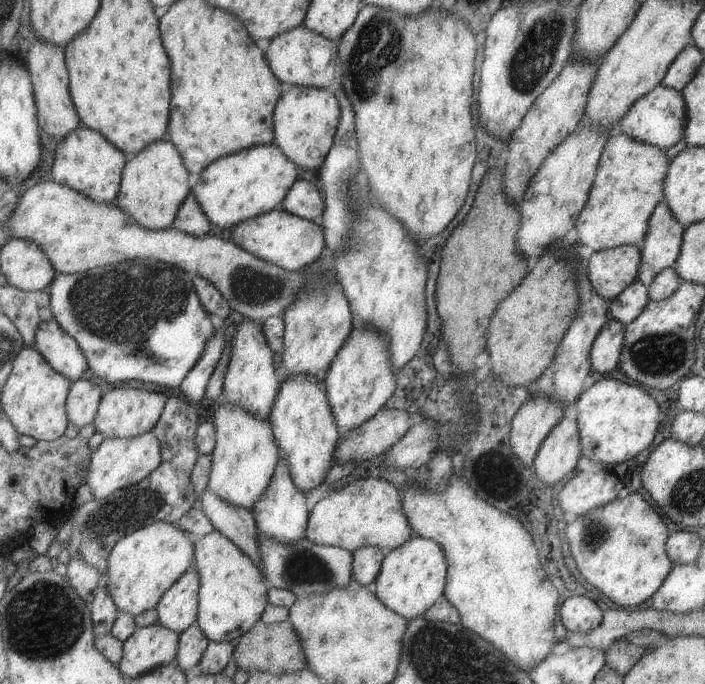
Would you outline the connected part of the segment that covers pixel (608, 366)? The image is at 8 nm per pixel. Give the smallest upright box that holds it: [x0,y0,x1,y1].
[590,318,624,374]

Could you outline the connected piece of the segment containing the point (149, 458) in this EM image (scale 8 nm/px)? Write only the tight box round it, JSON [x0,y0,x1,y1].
[86,431,161,500]

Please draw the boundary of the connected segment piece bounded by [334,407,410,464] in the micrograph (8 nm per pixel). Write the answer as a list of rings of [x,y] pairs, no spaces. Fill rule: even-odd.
[[[381,407],[371,418],[340,435],[341,442],[334,448],[334,460],[357,464],[369,460],[394,445],[409,427],[409,414],[405,411]]]

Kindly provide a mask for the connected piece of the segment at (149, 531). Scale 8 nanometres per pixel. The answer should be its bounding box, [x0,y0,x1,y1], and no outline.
[102,521,194,615]

